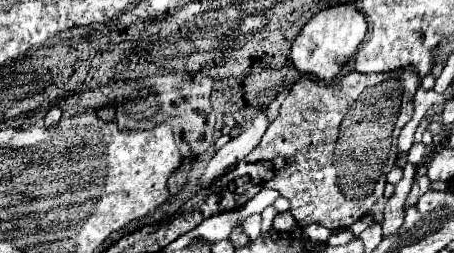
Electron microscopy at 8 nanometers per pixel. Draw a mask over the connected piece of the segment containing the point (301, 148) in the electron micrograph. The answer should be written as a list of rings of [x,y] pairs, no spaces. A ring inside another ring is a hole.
[[[401,69],[399,73],[363,75],[349,71],[333,83],[317,83],[315,79],[301,77],[279,109],[279,117],[271,121],[261,143],[245,157],[247,163],[269,161],[273,163],[273,177],[265,181],[265,187],[279,191],[289,199],[291,213],[301,227],[311,223],[329,227],[333,231],[347,229],[383,197],[387,173],[397,161],[397,137],[401,127],[413,115],[413,95],[421,85],[413,69]]]

